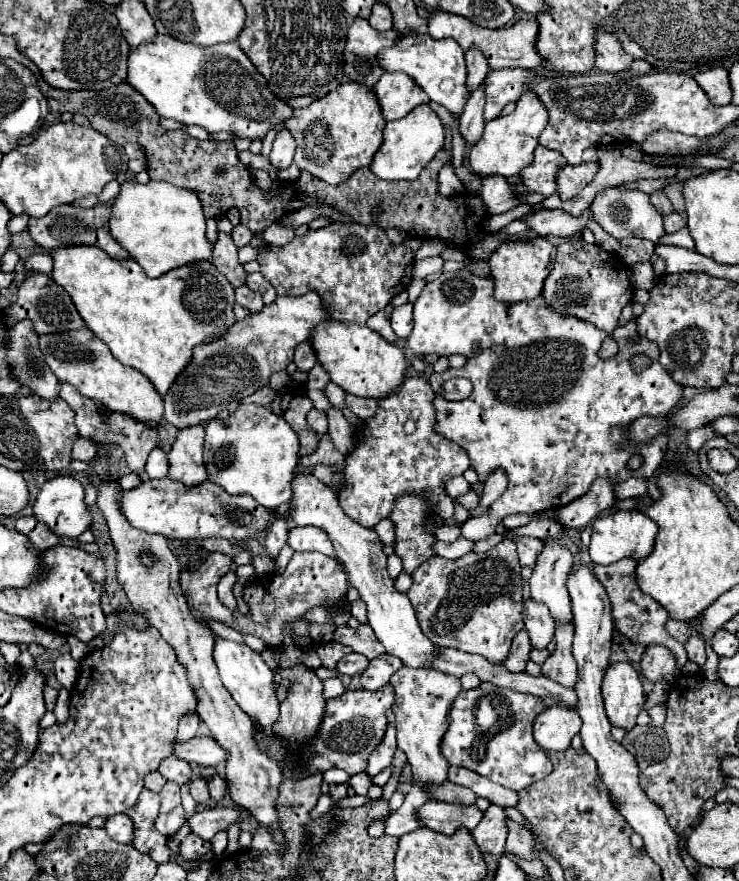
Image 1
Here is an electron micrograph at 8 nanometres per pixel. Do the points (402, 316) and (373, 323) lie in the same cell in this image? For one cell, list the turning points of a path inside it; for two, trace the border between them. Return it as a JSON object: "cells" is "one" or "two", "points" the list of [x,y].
{"cells":"two","points":[[394,308],[390,320],[393,331],[395,331],[398,338]]}

